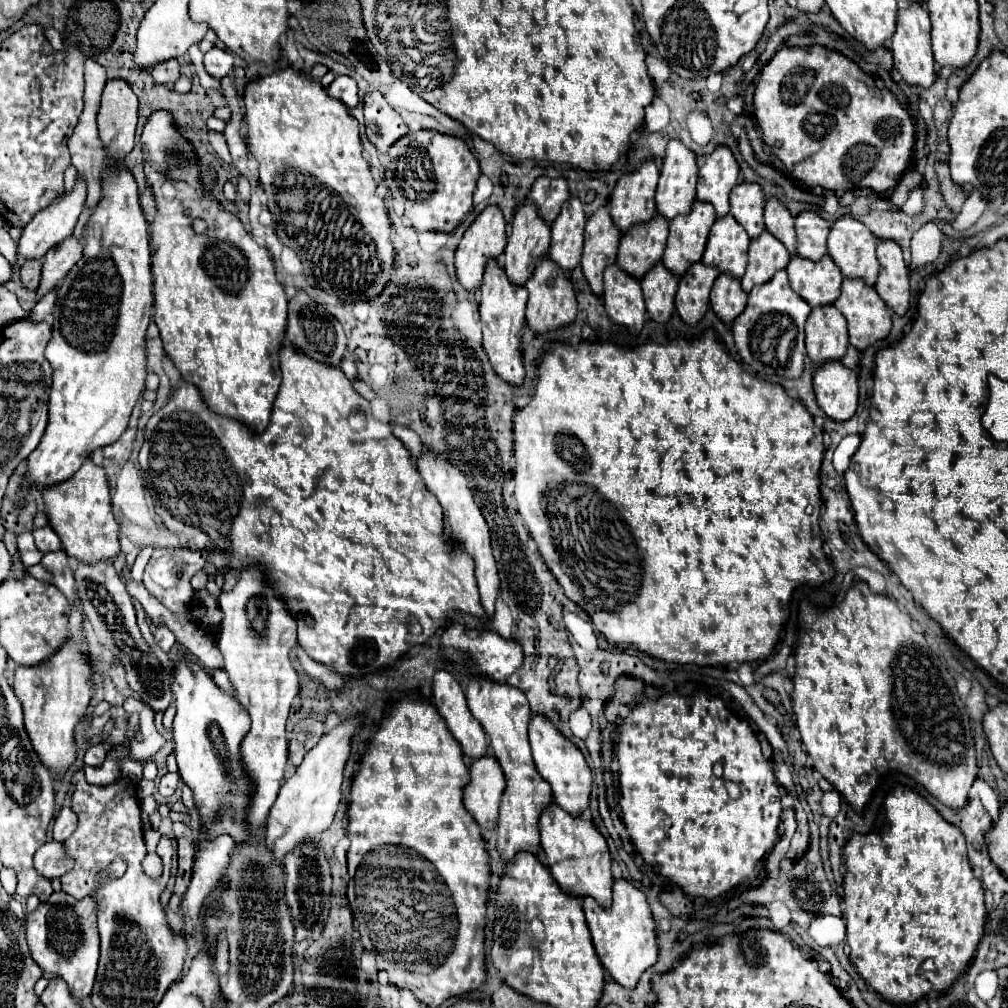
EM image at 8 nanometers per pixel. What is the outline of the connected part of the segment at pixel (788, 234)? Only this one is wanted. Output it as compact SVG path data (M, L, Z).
M769 198L765 202L765 226L767 230L779 238L791 252L791 256L795 256L795 230L793 230L793 216L787 210L787 206L777 200L777 198Z

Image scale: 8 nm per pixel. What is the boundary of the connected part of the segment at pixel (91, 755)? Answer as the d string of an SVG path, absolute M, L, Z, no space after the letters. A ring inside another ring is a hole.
M99 743L90 747L86 751L84 762L93 767L100 766L104 762L106 755L107 752L104 745Z

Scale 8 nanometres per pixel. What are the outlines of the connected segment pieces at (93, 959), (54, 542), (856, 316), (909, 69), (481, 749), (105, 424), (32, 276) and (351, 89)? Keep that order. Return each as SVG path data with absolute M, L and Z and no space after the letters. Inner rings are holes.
M63 890L53 892L47 902L41 902L39 908L27 916L27 944L43 972L61 976L69 984L71 998L85 1002L91 996L99 964L99 932L93 898L75 900Z
M43 526L39 530L33 530L35 536L35 544L41 552L53 552L53 550L61 550L61 540L59 536L53 532L51 526Z
M845 278L841 286L841 296L835 300L835 308L841 310L849 324L849 344L853 344L857 350L865 350L875 340L887 338L891 330L891 312L887 304L877 296L873 286L865 286L861 278Z
M911 2L907 8L899 10L897 28L895 28L895 34L891 38L889 48L893 52L895 68L899 70L901 78L907 84L917 84L917 86L929 88L935 82L935 60L933 60L933 52L931 52L929 32L931 32L931 18L921 2Z
M435 670L433 678L433 702L439 714L445 718L449 732L461 744L465 756L479 758L485 754L487 738L481 724L473 718L463 688L449 670Z
M107 162L101 172L101 184L103 196L85 224L83 256L61 282L53 308L53 336L45 350L45 358L53 366L49 422L41 444L27 458L29 474L25 474L25 482L39 484L39 488L71 478L95 448L113 444L127 428L131 410L145 390L145 330L153 308L147 220L139 202L137 182L123 162Z
M29 260L27 264L21 266L21 284L27 290L37 290L41 278L41 264L37 260Z
M337 76L331 86L327 88L333 98L339 98L345 102L347 108L355 108L359 104L357 96L357 82L351 76Z

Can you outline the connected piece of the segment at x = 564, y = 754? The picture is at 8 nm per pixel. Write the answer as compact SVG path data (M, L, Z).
M533 714L531 724L529 724L529 742L535 758L535 766L543 780L549 782L553 790L553 798L557 798L557 804L567 810L569 814L583 814L583 810L589 804L589 794L591 794L591 770L585 762L583 752L569 742L557 728L555 724L545 716L545 714Z

